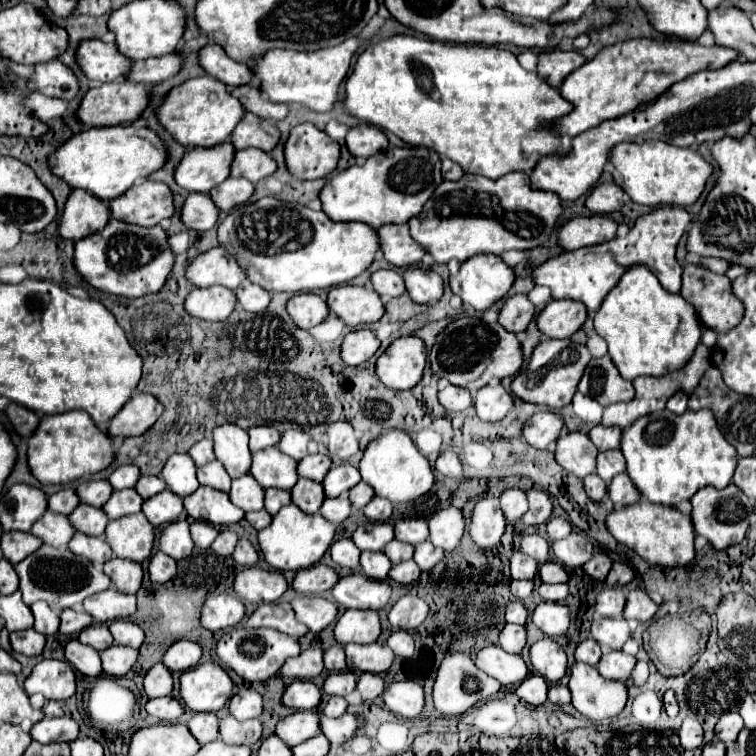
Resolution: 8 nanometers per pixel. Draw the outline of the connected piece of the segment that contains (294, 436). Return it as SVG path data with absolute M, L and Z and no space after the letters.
M292 429L292 431L286 431L282 433L282 439L278 443L280 451L286 453L288 457L300 461L304 455L306 455L306 445L310 441L310 435L300 431L300 429Z

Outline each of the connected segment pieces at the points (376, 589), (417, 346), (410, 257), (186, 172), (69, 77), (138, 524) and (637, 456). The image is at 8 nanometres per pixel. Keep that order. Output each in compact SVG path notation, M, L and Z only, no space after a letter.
M362 573L342 577L332 589L336 605L346 609L384 609L390 601L392 585L388 581L376 581Z
M400 337L378 357L376 375L380 381L394 389L406 391L420 383L426 367L426 345L420 337Z
M384 225L378 229L378 237L384 259L394 267L406 269L424 259L424 249L412 241L408 225Z
M232 141L214 147L192 147L176 167L176 183L186 191L208 193L230 177L230 165L236 149Z
M46 61L36 65L36 73L30 79L30 87L58 99L74 99L80 91L78 77L62 61Z
M144 513L120 517L108 523L106 541L116 557L142 563L150 557L154 547L154 525Z
M664 409L644 415L624 431L620 451L626 457L626 471L640 493L652 503L670 507L690 499L706 485L724 489L736 469L736 449L720 433L710 409L686 411L684 415Z

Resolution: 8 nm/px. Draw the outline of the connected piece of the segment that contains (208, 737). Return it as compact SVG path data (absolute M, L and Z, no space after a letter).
M194 713L188 723L190 733L198 739L200 745L218 739L218 717L214 713Z

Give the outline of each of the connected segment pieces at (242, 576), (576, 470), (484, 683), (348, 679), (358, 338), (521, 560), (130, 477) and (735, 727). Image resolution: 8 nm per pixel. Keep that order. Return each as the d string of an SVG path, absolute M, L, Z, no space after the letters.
M246 567L236 575L234 589L242 601L274 603L286 593L288 583L280 571L264 571L260 567Z
M566 433L558 439L556 461L580 479L596 471L596 457L598 449L584 433Z
M450 653L448 657L444 657L438 675L436 675L436 683L434 683L434 707L446 715L446 717L454 717L454 715L462 715L464 711L468 711L474 703L484 701L488 697L492 697L494 693L500 691L500 683L492 677L488 677L484 671L476 669L474 661L466 655L466 653Z
M352 671L332 673L326 677L322 691L326 695L348 695L356 689L356 675Z
M370 329L350 331L342 341L342 359L346 365L360 365L380 349L380 339Z
M516 551L510 559L510 571L512 571L512 579L534 579L538 569L536 559L528 557L526 553Z
M120 465L114 469L114 473L108 477L110 485L114 489L126 489L126 487L134 487L136 481L140 479L140 469L136 469L136 465Z
M726 713L716 723L716 737L724 743L732 743L732 741L736 741L742 727L744 727L744 723L740 721L738 713Z

